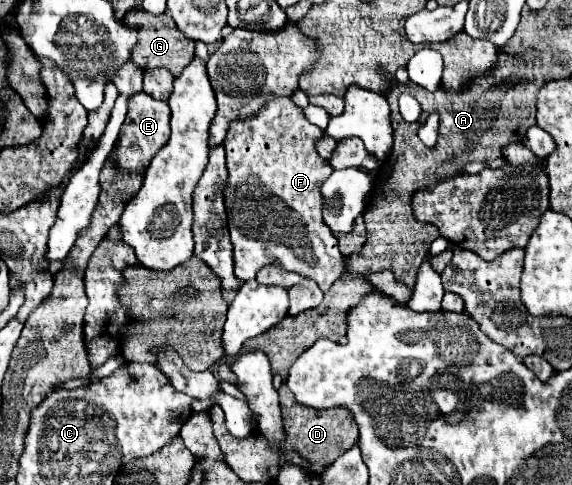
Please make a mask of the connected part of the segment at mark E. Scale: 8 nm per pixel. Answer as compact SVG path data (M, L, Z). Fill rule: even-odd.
M137 93L131 97L129 101L129 111L127 111L127 119L121 125L119 137L113 145L111 151L111 163L115 167L115 171L119 173L145 173L145 169L149 167L149 161L157 155L157 151L167 143L167 139L171 137L171 129L169 129L169 105L165 101L153 99L147 93Z

